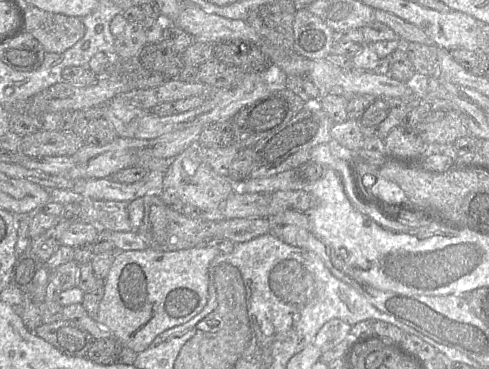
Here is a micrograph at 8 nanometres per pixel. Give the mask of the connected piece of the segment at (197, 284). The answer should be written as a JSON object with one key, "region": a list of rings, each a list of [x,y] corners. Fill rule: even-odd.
{"region":[[[207,245],[177,251],[148,247],[144,250],[116,252],[104,282],[104,295],[96,321],[107,328],[123,347],[136,353],[144,351],[160,333],[189,321],[202,311],[209,296],[209,265],[220,253],[218,249]]]}

